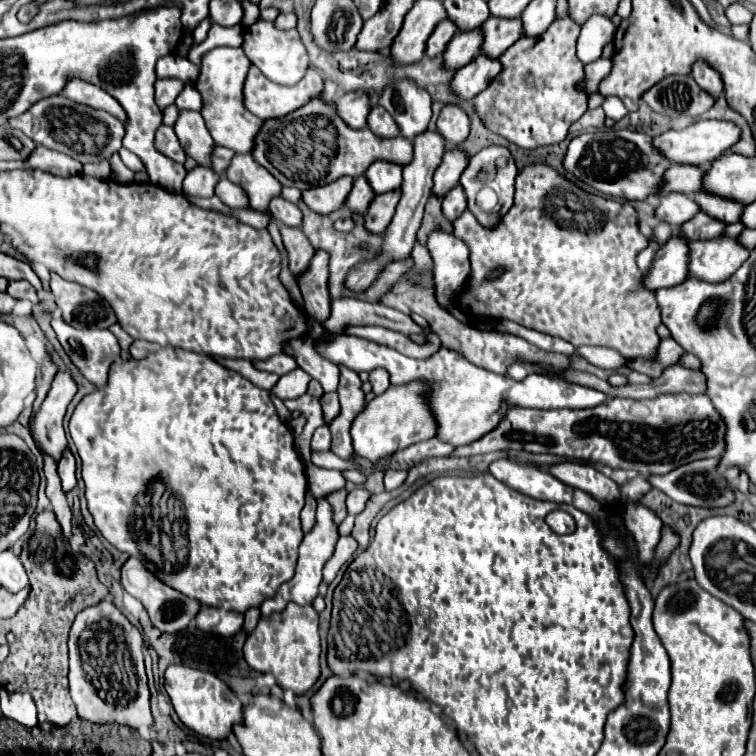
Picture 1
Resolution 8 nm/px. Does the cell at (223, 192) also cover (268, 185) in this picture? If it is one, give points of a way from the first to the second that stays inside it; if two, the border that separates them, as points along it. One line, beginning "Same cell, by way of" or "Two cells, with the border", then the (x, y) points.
Two cells, with the border (225, 175), (228, 180), (237, 184), (237, 187), (244, 188), (245, 195), (249, 198), (250, 208)

